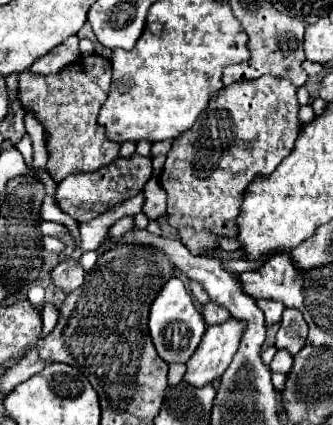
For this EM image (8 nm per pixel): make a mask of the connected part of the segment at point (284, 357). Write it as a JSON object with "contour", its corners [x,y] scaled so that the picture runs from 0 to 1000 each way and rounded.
{"contour":[[[835,824],[823,847],[811,852],[811,866],[817,875],[847,875],[847,880],[865,880],[871,866],[877,866],[877,838],[871,828],[853,828],[853,824]]]}

